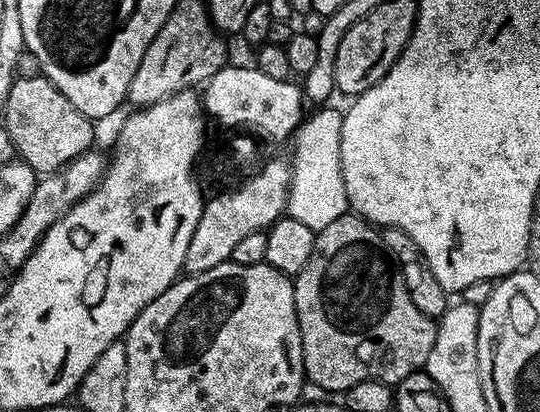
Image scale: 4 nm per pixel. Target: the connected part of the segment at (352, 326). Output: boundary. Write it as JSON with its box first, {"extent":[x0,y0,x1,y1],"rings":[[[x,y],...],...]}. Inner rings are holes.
{"extent":[293,212,437,395],"rings":[[[347,212],[317,231],[312,256],[308,256],[308,264],[300,268],[293,283],[296,320],[300,324],[302,359],[306,369],[304,378],[309,385],[311,382],[322,390],[341,395],[348,388],[360,384],[360,380],[397,384],[404,380],[404,376],[425,367],[428,352],[432,352],[432,344],[436,344],[437,321],[424,316],[424,312],[412,304],[406,279],[384,253],[381,233],[366,219]]]}

